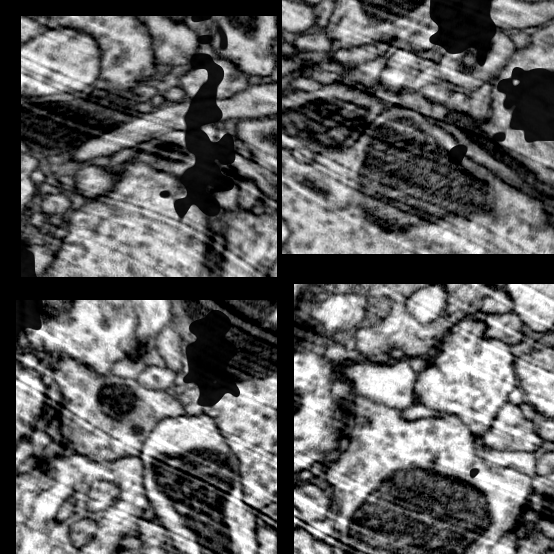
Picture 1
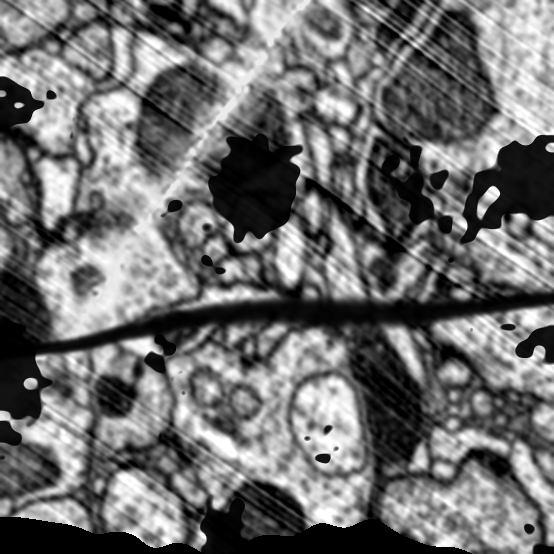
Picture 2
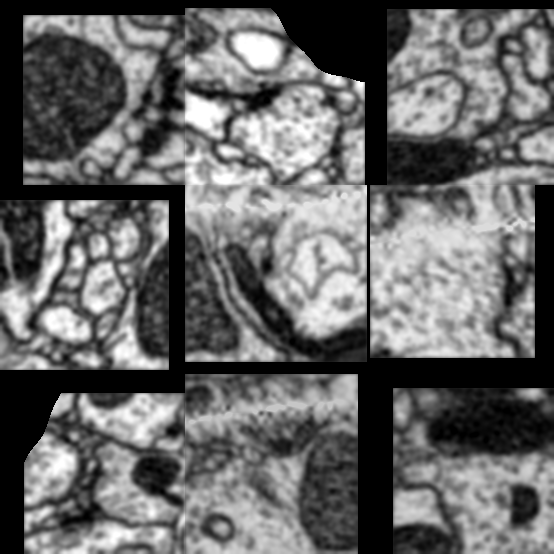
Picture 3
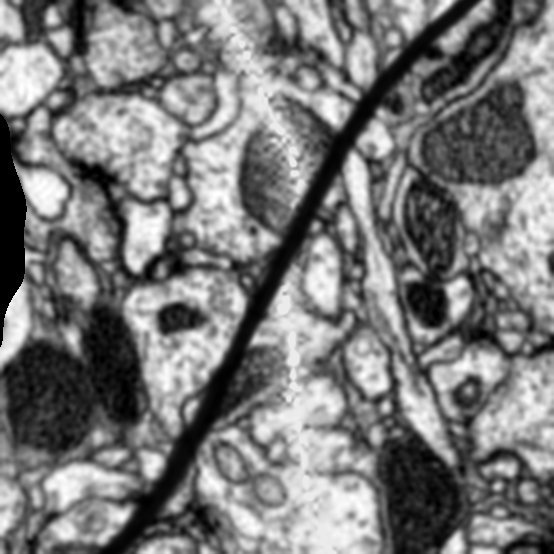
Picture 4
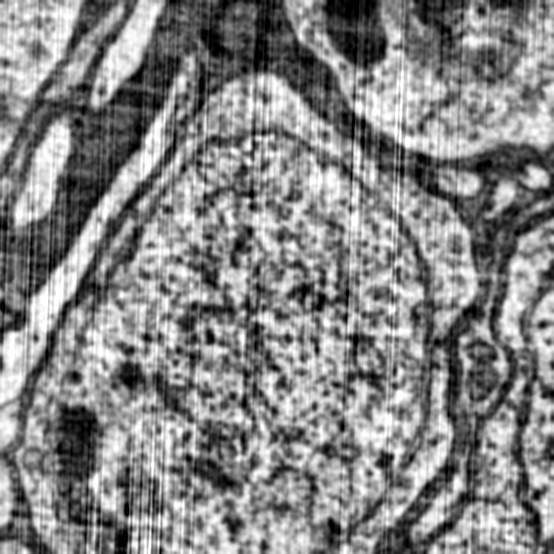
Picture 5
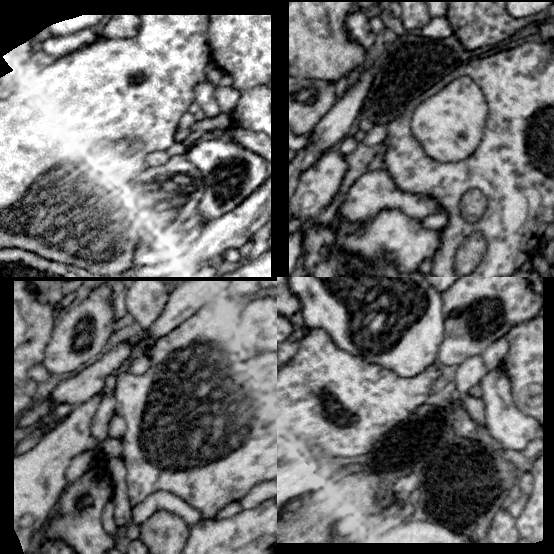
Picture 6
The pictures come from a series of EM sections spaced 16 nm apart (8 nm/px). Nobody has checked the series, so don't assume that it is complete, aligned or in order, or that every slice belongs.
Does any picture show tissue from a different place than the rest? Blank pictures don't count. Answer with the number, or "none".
5

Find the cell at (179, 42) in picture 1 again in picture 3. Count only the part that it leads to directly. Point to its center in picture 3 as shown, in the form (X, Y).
(526, 101)

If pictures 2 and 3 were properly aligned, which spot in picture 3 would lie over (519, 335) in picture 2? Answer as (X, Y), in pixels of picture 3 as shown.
(422, 276)

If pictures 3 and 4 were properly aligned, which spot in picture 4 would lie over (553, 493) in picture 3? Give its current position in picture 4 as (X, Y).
(156, 292)

